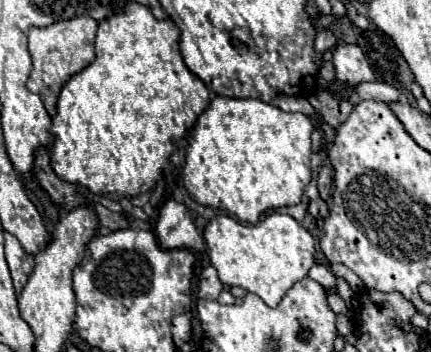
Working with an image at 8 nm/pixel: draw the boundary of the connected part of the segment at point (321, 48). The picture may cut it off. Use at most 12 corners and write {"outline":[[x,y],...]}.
{"outline":[[327,28],[317,32],[317,52],[327,52],[335,46],[335,34]]}

